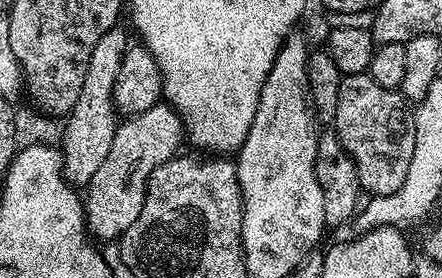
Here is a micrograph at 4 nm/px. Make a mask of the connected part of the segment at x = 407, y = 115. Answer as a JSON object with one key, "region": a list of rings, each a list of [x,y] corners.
{"region":[[[369,72],[345,74],[340,83],[340,100],[336,103],[332,132],[340,139],[344,151],[348,151],[352,163],[356,163],[363,194],[370,197],[392,195],[404,187],[408,163],[412,163],[412,151],[416,151],[416,127],[411,106],[399,90],[380,87]]]}

